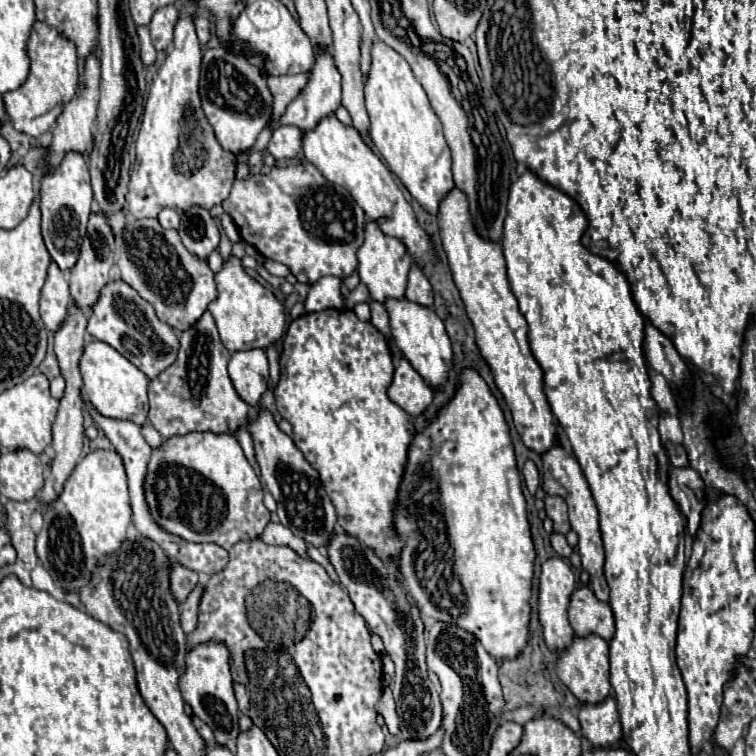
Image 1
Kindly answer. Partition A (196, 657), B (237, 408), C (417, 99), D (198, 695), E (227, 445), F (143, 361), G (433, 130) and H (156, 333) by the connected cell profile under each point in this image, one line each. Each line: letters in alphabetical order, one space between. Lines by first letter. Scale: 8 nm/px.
A D
B
C G
E
F H

